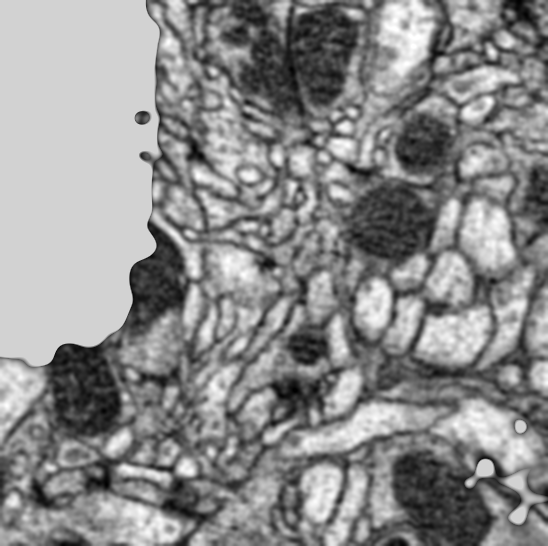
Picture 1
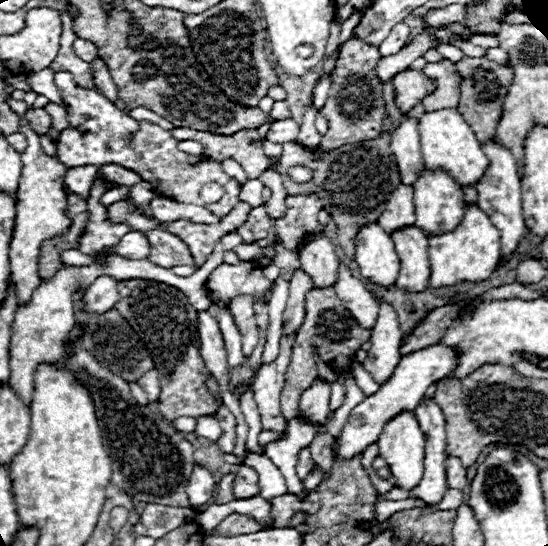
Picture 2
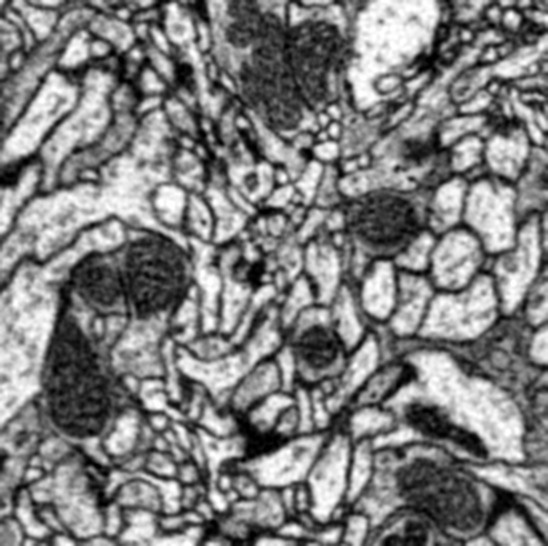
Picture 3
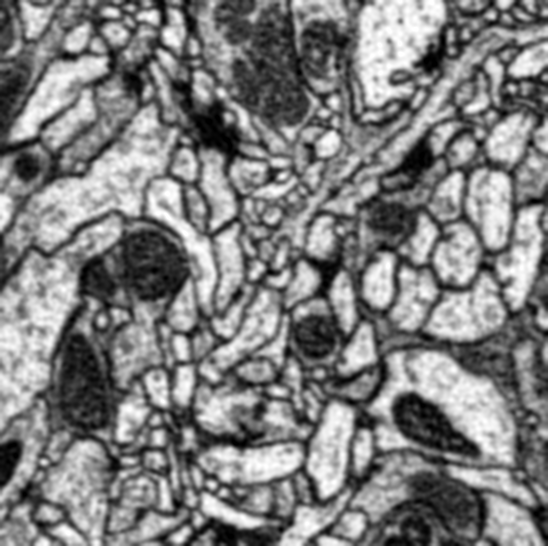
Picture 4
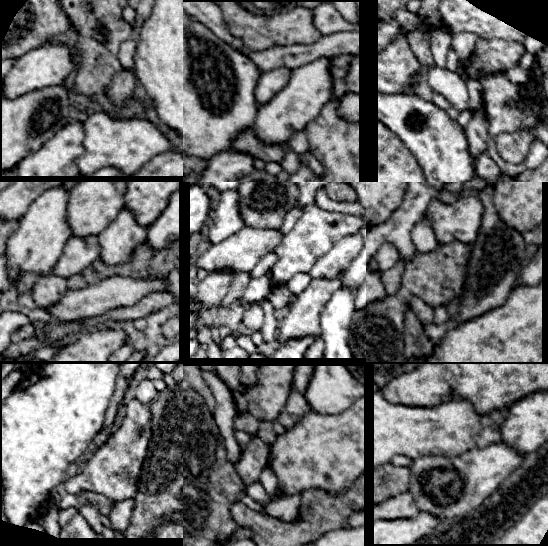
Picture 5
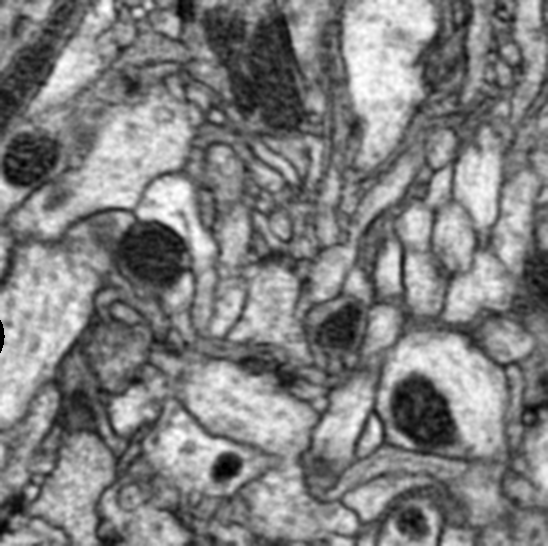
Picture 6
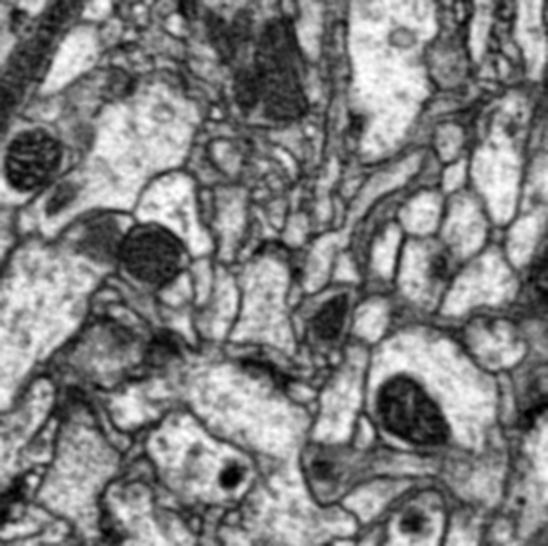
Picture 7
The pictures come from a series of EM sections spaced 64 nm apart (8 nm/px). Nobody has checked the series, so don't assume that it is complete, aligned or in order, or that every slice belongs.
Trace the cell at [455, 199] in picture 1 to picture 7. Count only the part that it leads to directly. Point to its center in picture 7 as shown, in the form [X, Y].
[455, 176]

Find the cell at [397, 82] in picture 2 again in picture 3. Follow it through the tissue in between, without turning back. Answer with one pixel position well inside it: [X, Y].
[465, 155]

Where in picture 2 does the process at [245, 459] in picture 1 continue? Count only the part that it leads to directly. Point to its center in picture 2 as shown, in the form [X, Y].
[320, 449]

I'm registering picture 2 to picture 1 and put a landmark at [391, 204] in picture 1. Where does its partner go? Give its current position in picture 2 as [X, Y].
[354, 163]

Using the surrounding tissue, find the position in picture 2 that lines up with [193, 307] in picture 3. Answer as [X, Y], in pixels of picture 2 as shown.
[210, 331]

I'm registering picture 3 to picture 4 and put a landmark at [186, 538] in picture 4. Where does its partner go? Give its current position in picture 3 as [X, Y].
[194, 545]

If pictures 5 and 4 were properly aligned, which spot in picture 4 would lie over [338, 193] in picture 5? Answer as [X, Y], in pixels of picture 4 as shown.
[260, 365]

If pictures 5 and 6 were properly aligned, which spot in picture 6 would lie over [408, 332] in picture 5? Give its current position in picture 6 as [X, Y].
[124, 286]

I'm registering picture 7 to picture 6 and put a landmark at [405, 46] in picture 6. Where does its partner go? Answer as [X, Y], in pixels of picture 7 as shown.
[409, 45]

